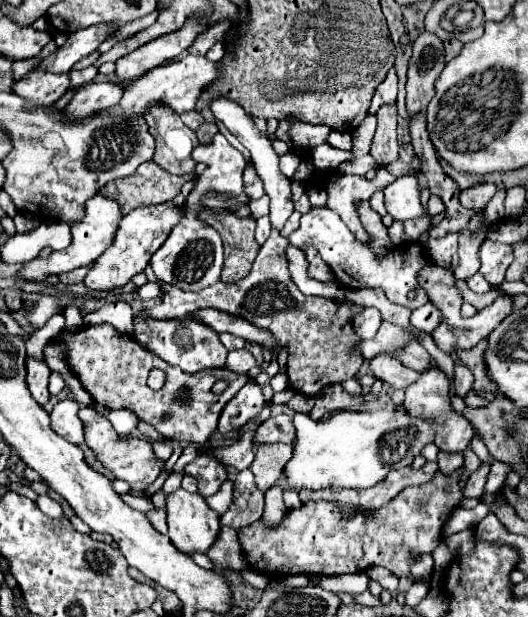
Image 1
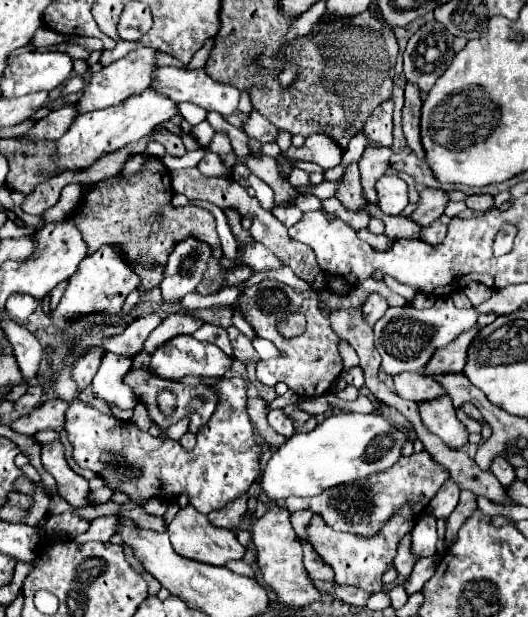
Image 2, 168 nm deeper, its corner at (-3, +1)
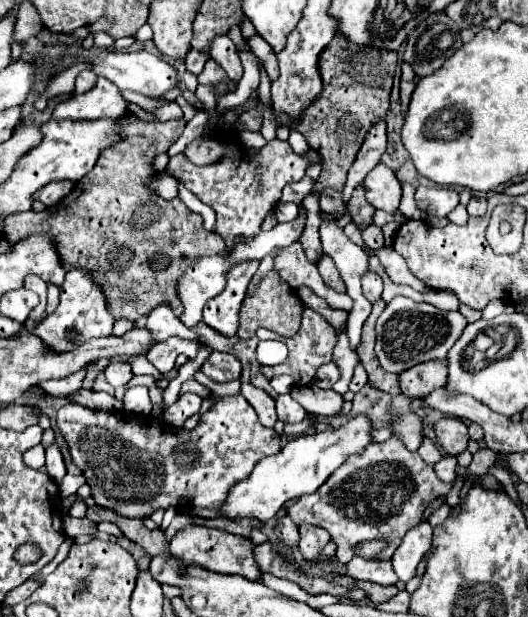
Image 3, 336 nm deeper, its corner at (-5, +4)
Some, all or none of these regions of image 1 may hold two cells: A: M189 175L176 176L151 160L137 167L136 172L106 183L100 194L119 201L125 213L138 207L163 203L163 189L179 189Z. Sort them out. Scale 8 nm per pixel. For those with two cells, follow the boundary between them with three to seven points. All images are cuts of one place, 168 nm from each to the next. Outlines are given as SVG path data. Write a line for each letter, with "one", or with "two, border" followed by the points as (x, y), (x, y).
A: one

